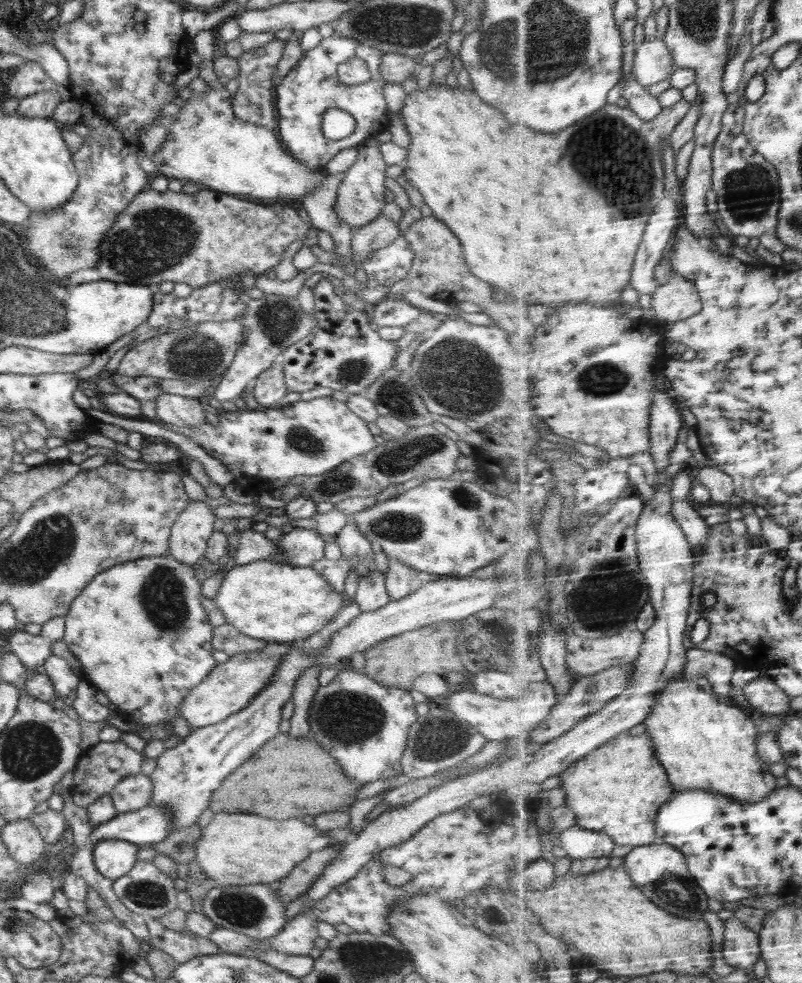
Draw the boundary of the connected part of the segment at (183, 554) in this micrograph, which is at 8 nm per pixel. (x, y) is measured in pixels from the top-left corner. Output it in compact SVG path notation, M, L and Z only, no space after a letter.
M191 500L171 528L169 556L192 566L206 553L217 516L206 501Z

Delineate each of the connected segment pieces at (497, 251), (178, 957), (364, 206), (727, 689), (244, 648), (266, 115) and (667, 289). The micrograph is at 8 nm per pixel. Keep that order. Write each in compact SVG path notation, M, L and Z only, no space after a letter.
M431 82L431 85L425 89L417 88L408 93L404 99L404 106L399 110L402 122L410 135L410 144L406 147L408 154L403 164L403 175L414 188L421 192L424 202L432 209L432 214L441 220L460 241L469 271L480 280L492 285L500 296L512 300L530 299L531 306L537 314L556 310L568 304L568 300L596 306L624 305L622 290L630 285L630 280L632 280L636 254L640 250L646 229L649 228L650 216L658 203L669 196L663 142L670 139L671 134L685 120L692 107L693 105L688 100L682 99L673 107L666 107L656 118L646 120L625 102L609 104L598 111L598 118L590 116L586 118L586 122L578 122L578 126L570 126L570 130L562 130L550 136L546 132L538 132L528 126L526 128L510 126L504 120L502 112L482 102L470 86L451 87L446 83Z
M156 919L147 920L150 944L156 949L166 952L177 965L205 955L219 953L216 944L208 937L198 935L184 935L179 931L165 928Z
M372 138L357 147L357 159L345 172L345 177L338 187L334 212L354 231L382 214L382 208L386 204L384 193L387 190L385 187L387 164L382 158L379 143L378 140Z
M700 646L688 649L688 664L684 677L694 681L706 677L713 686L714 693L730 695L733 689L733 676L739 664L736 659L725 654L704 650Z
M224 623L223 625L213 627L211 643L214 649L224 651L228 656L236 656L240 653L262 650L268 642L250 638L250 636L242 634L235 626Z
M274 39L264 46L244 51L244 54L237 59L239 65L238 82L239 88L235 92L232 101L233 113L244 122L251 122L256 125L265 126L276 130L277 115L274 101L275 78L278 62L282 59L282 51L285 41Z
M676 274L668 283L662 285L653 295L651 302L651 312L657 318L674 323L690 319L696 314L700 314L704 309L705 303L701 299L701 291L698 290L697 283L692 282L689 278Z

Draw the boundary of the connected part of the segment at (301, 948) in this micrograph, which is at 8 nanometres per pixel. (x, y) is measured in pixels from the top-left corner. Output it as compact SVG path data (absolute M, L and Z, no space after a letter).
M309 912L298 914L292 921L287 922L278 935L266 940L268 950L308 956L315 948L314 941L319 937L316 922Z

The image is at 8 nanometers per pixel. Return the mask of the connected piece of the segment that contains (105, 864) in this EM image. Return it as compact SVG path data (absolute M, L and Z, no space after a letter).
M113 838L101 840L93 847L97 871L113 881L126 875L136 864L139 845Z

